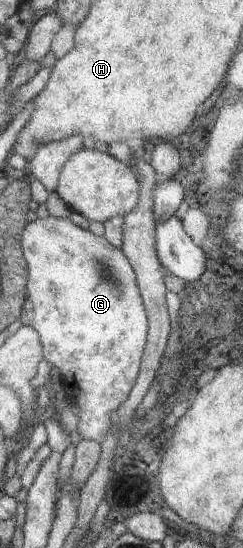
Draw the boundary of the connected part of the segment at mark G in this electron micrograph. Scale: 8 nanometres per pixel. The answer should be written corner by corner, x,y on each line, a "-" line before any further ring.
47,216
43,219
37,219
32,223
27,224
22,234
22,243
24,257
26,258
28,271
27,299
32,303
32,314
30,315
30,325
41,335
43,345
43,357
49,361
52,366
59,369
59,373
63,376
62,383
66,383
70,387
66,391
72,403
78,407
78,423
76,431
81,440
96,441
100,445
100,441
106,437
106,434
111,429
110,413
123,405
124,399
127,398
131,387
139,372
140,360
144,353
144,346
147,334
147,317
145,309
138,291
138,286
135,282
135,275
128,263
127,256
123,251
112,247
104,236
96,236
89,230
78,227
72,220
67,217
64,219
56,219
56,217

